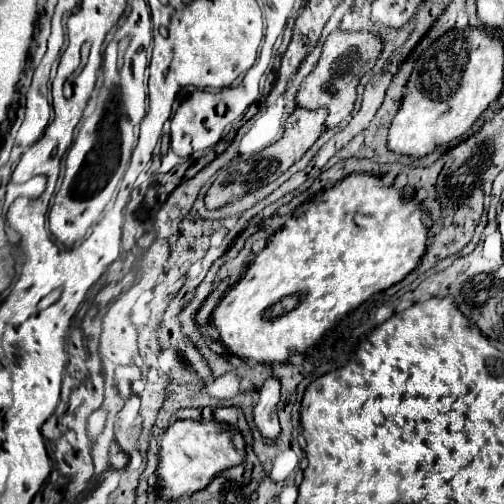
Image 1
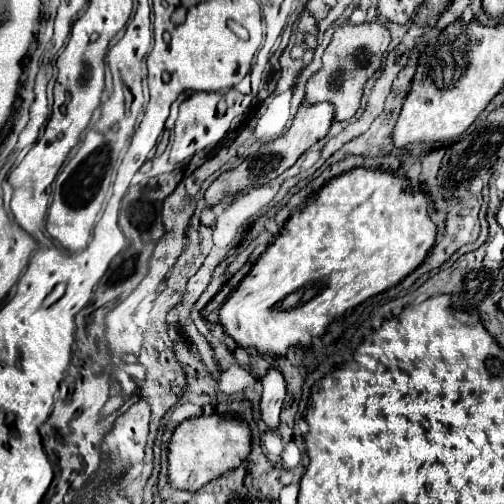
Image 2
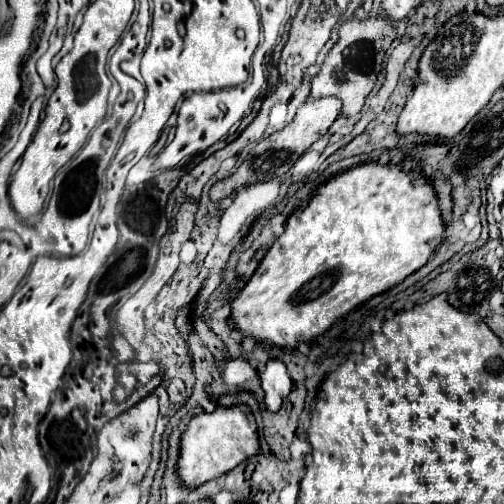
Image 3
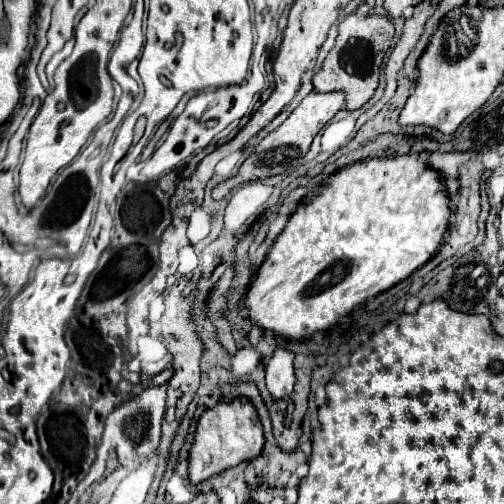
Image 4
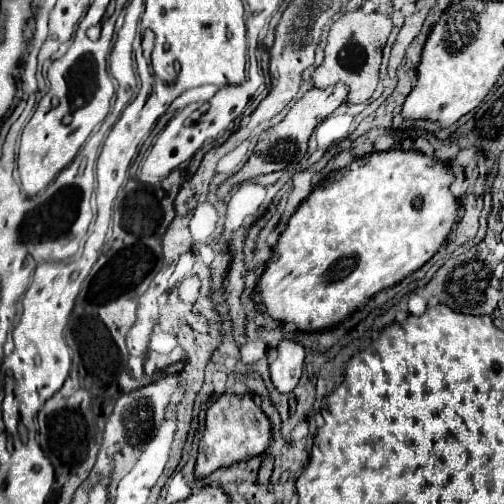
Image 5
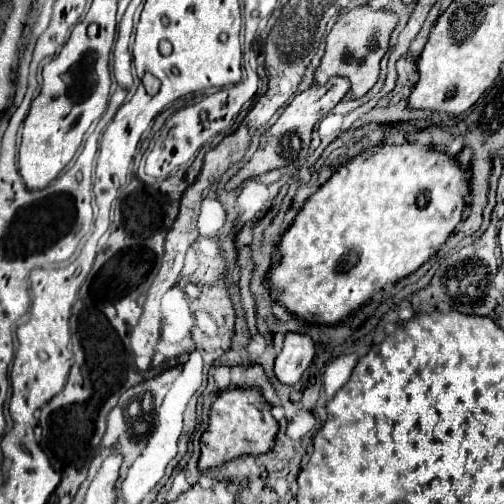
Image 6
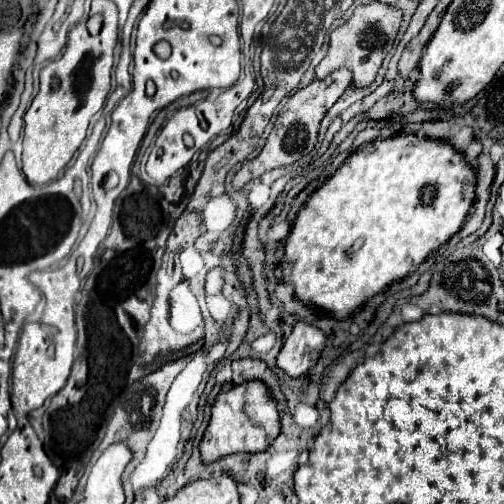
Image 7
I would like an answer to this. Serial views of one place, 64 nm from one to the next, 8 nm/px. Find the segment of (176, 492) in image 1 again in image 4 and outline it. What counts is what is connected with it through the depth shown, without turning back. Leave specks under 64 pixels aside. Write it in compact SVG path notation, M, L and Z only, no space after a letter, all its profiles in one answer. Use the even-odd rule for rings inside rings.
M236 398L232 402L218 402L214 408L204 410L198 420L194 442L188 454L188 480L200 484L228 468L238 466L240 462L252 460L262 452L264 434L258 414L248 398Z

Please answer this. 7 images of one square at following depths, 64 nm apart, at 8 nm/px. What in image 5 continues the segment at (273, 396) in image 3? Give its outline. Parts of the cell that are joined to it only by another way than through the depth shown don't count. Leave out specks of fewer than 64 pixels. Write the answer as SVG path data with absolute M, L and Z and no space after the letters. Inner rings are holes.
M282 340L270 360L270 378L280 394L290 392L302 374L304 346L298 342Z

